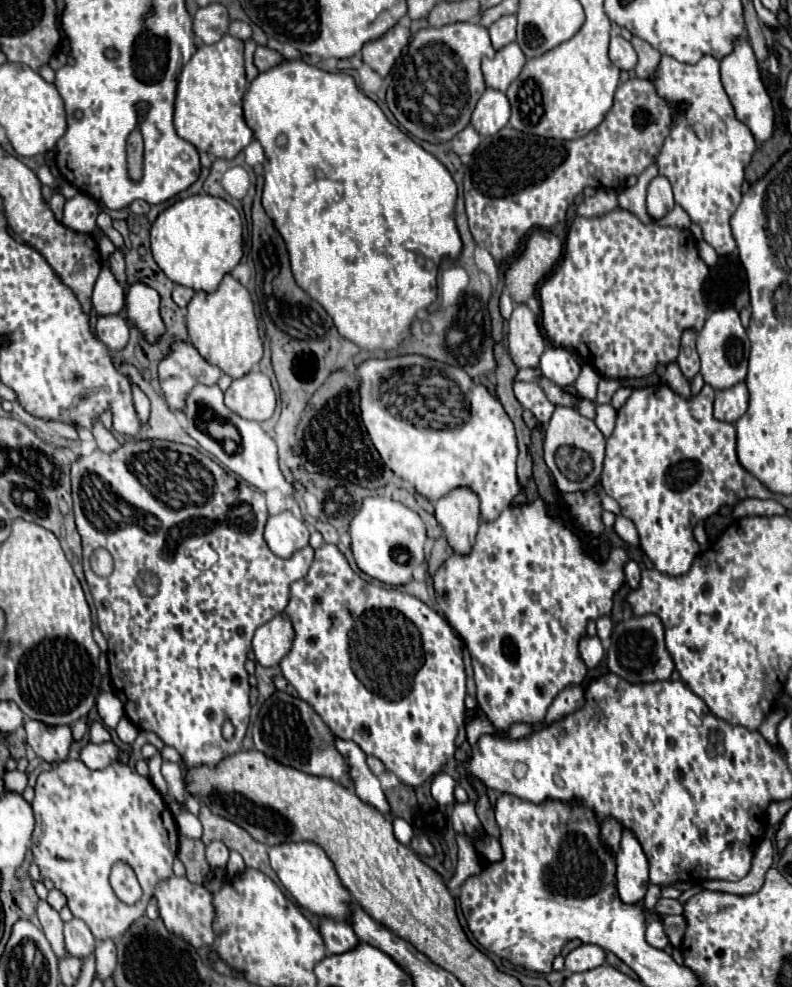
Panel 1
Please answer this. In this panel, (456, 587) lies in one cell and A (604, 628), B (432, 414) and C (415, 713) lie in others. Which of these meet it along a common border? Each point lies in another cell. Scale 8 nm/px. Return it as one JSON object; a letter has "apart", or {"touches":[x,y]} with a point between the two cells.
{"A":{"touches":[601,616]},"B":{"touches":[498,515]},"C":{"touches":[455,633]}}

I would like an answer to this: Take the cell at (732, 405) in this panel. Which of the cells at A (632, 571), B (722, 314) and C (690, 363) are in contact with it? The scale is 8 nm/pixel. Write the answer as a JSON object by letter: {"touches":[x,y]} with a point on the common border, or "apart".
{"A":"apart","B":{"touches":[729,387]},"C":"apart"}

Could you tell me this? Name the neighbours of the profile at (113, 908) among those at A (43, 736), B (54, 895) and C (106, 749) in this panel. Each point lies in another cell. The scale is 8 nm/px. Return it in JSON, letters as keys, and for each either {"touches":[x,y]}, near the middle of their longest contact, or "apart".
{"A":{"touches":[59,762]},"B":{"touches":[62,893]},"C":{"touches":[95,769]}}

